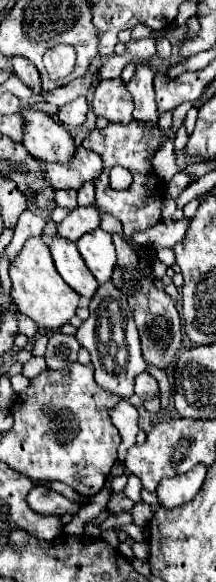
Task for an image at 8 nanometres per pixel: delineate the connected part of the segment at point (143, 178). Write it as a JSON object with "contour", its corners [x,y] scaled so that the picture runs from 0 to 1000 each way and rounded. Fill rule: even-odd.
{"contour":[[[602,208],[602,215],[509,211],[481,222],[435,222],[380,242],[389,256],[417,256],[417,259],[454,263],[481,273],[481,294],[435,311],[444,359],[454,359],[454,366],[500,366],[500,369],[537,373],[565,383],[565,393],[574,393],[574,400],[593,407],[620,397],[667,397],[667,393],[685,393],[685,390],[704,390],[704,387],[722,387],[741,380],[741,359],[750,359],[750,342],[759,342],[759,314],[722,304],[722,297],[704,290],[704,263],[750,242],[769,242],[787,235],[787,229],[796,229],[787,222],[769,229],[750,229],[731,215],[685,222],[639,208]],[[528,284],[583,287],[620,304],[611,318],[583,328],[528,328],[509,321],[500,294]]]}

